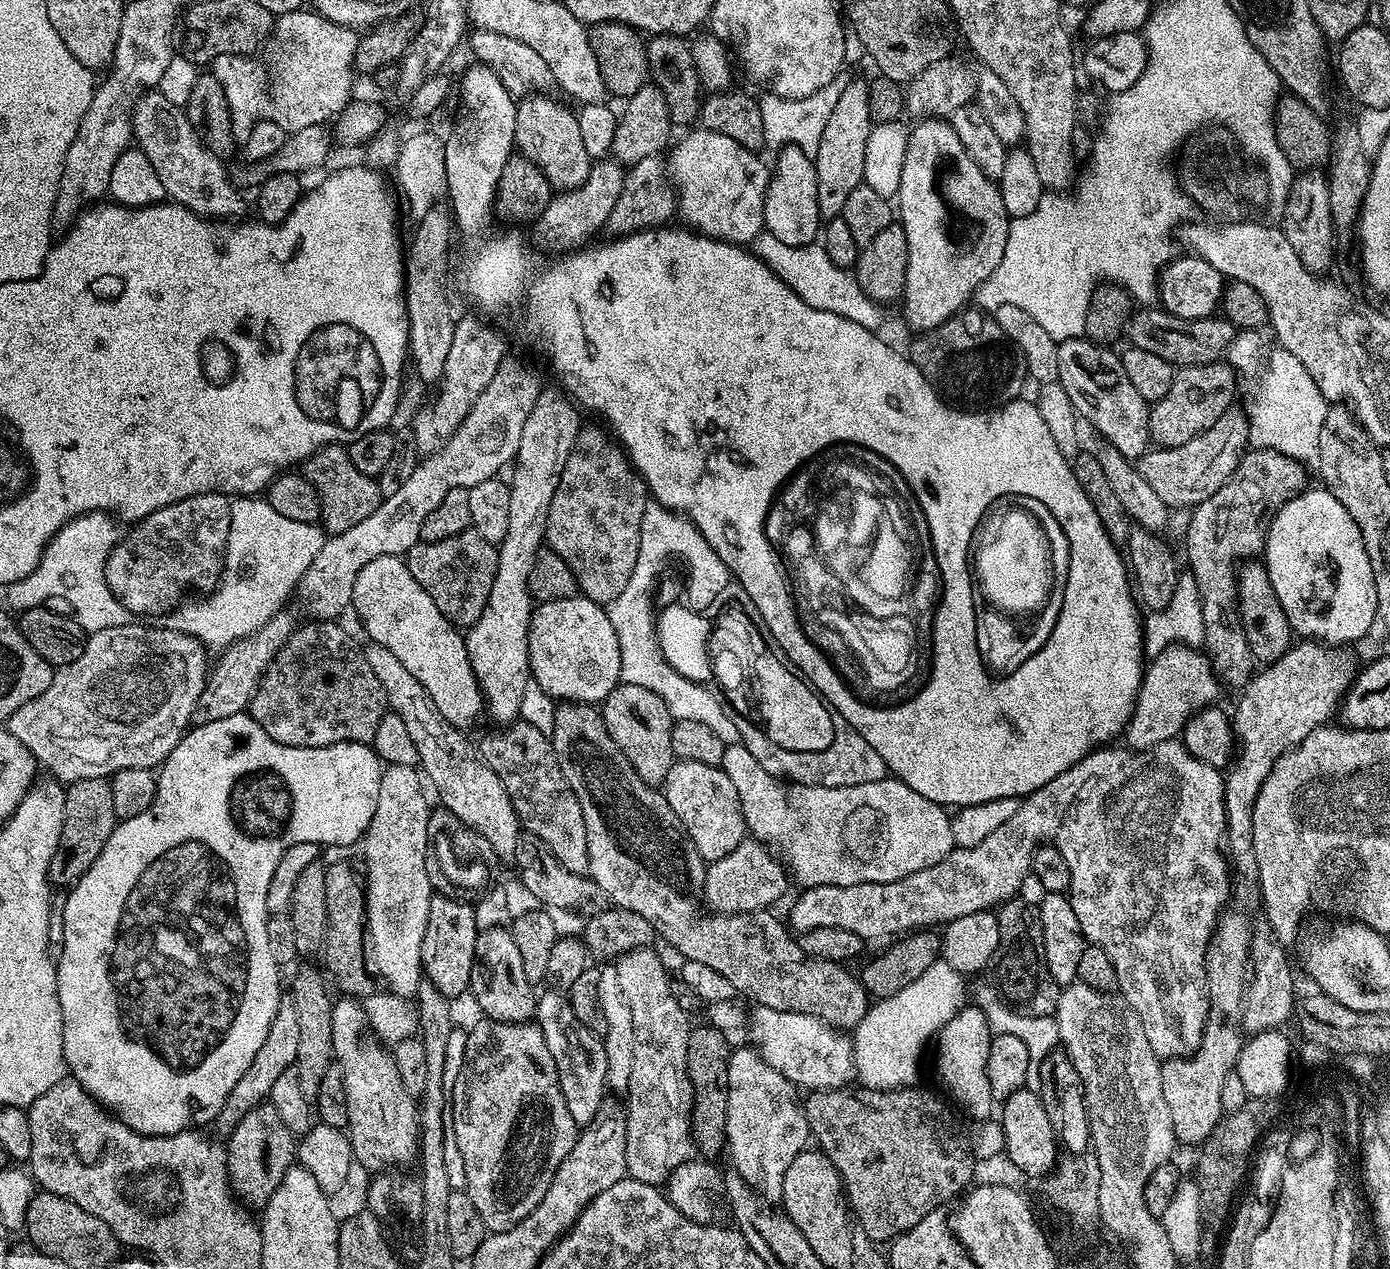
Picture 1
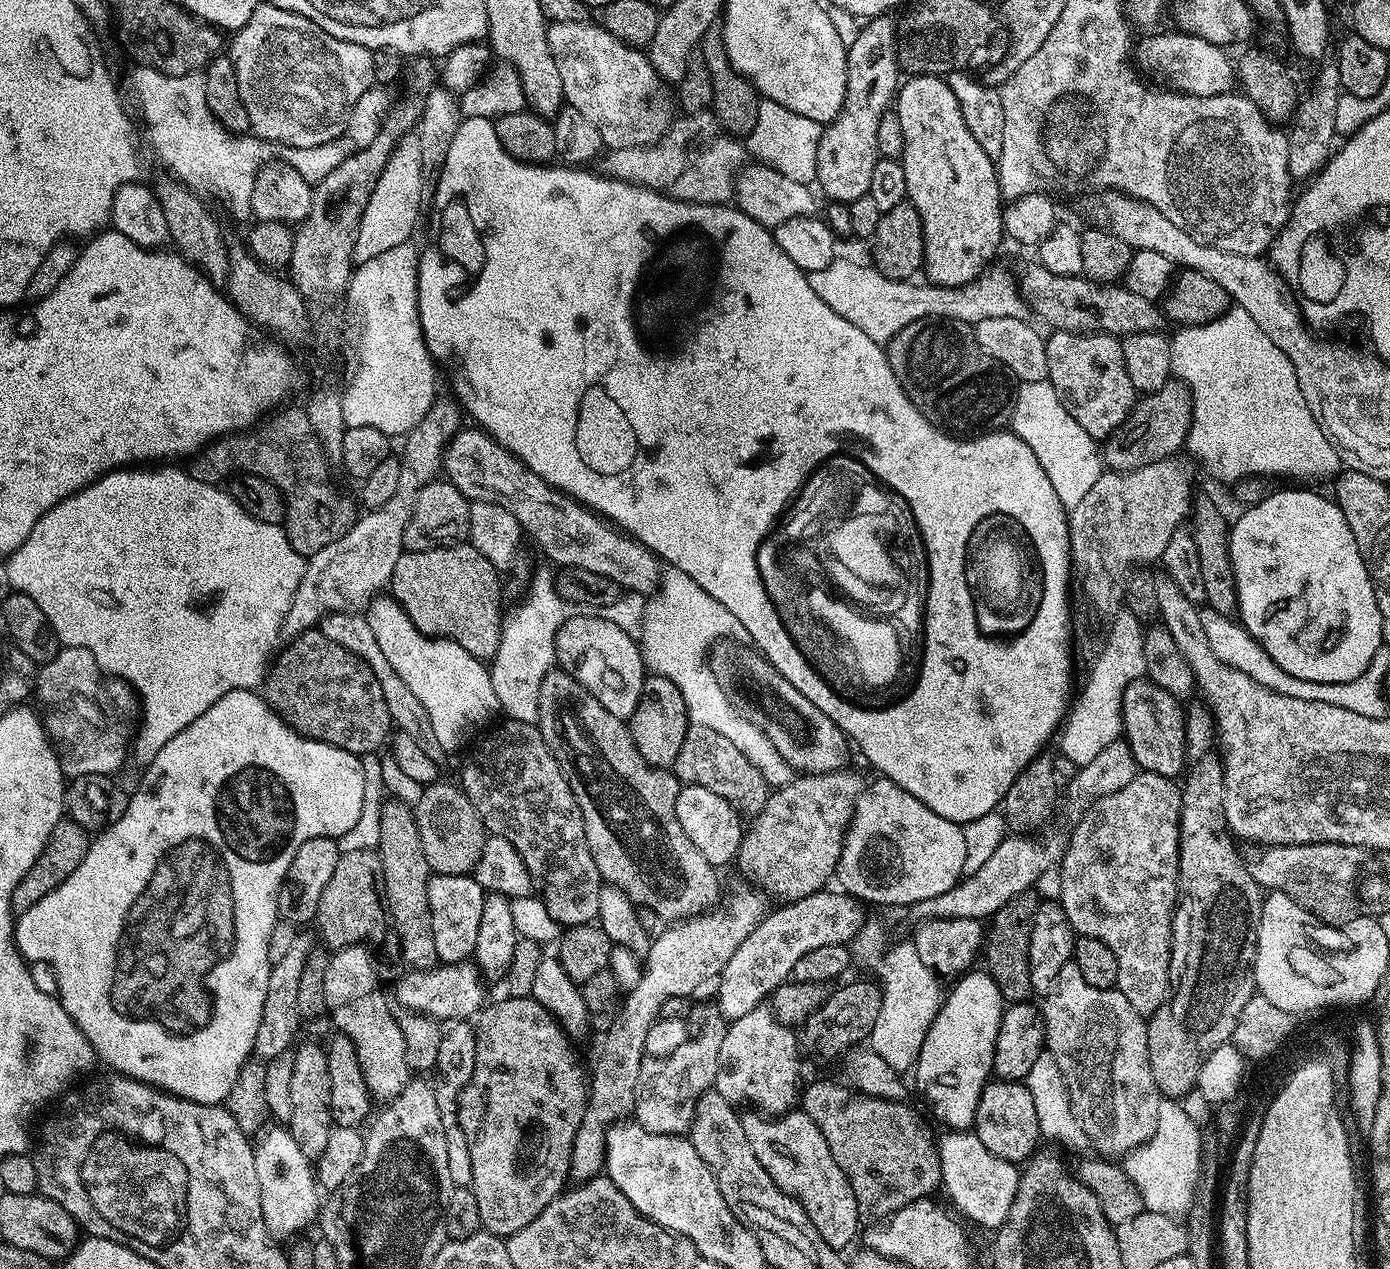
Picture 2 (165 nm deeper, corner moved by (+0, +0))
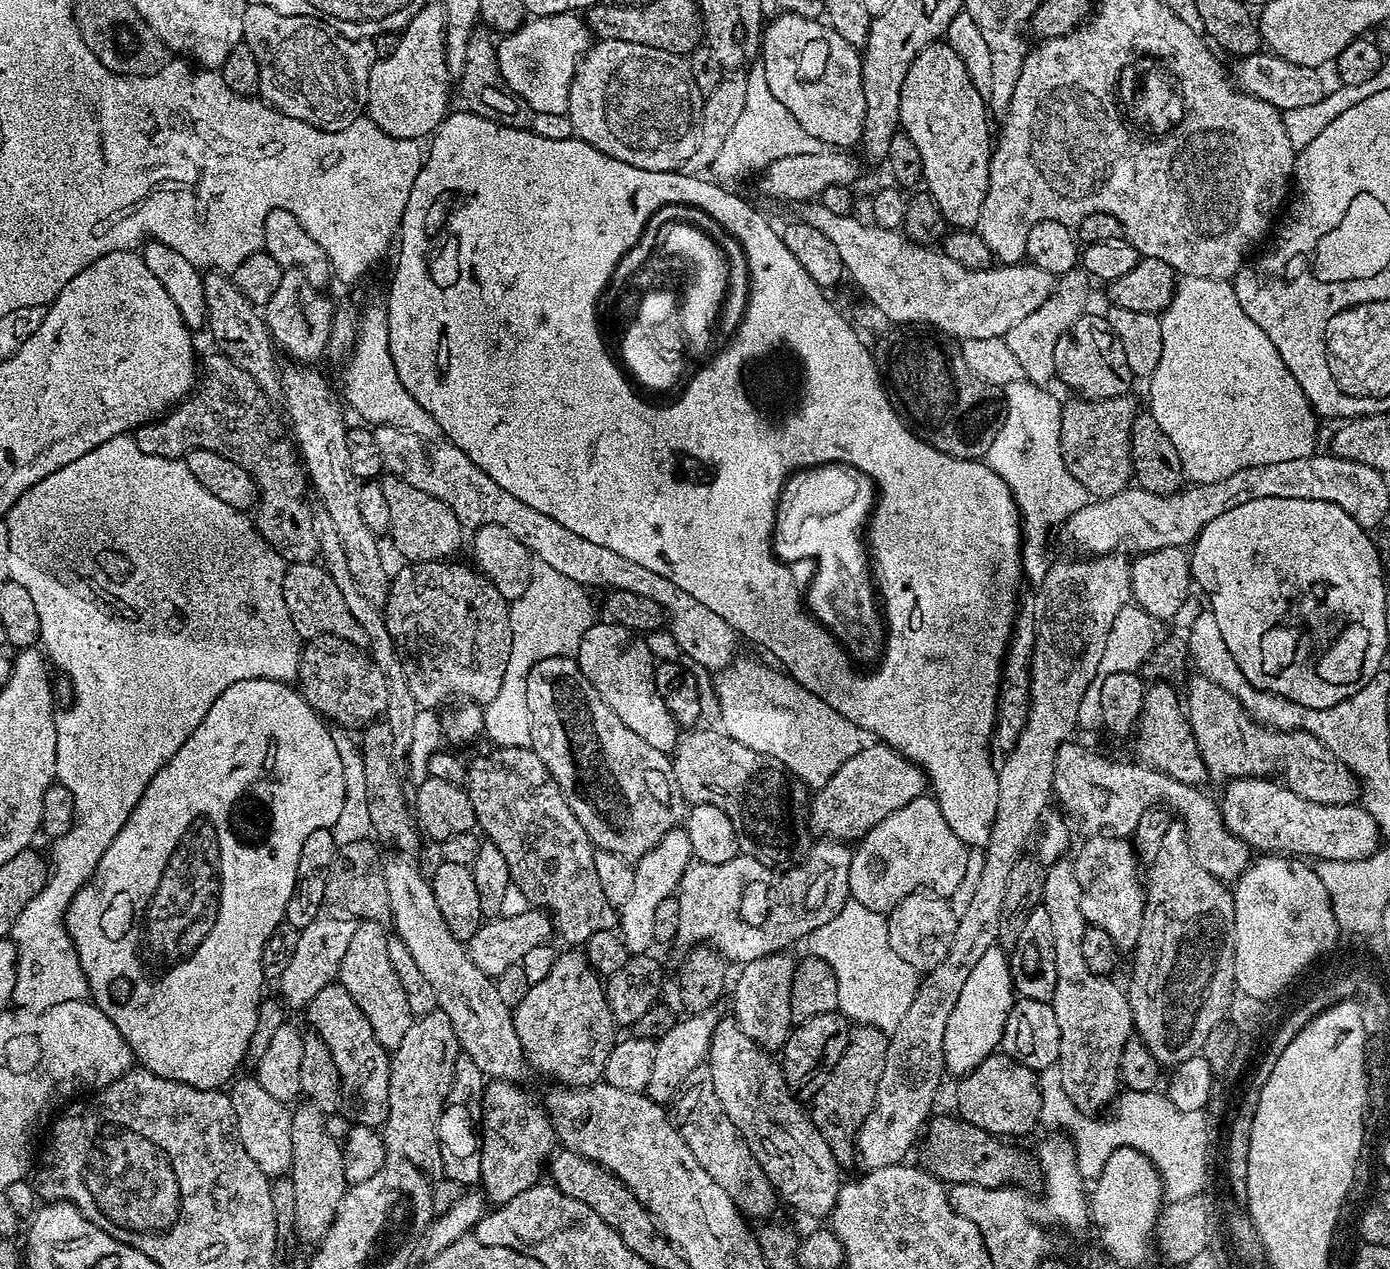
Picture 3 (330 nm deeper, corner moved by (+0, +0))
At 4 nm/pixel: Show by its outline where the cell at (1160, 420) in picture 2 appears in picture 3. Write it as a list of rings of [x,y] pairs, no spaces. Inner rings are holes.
[[[1131,395],[1112,400],[1072,398],[1061,410],[1061,454],[1066,470],[1080,480],[1089,497],[1103,498],[1124,491],[1133,483],[1131,430],[1138,408]]]

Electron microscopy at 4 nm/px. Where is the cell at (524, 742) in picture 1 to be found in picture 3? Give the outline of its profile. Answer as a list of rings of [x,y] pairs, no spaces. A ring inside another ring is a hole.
[[[493,747],[491,751],[467,765],[466,791],[474,806],[479,831],[486,837],[487,843],[502,850],[502,858],[506,858],[506,866],[510,866],[512,884],[526,896],[529,905],[552,917],[555,935],[568,943],[565,945],[584,946],[599,931],[615,929],[618,924],[617,909],[606,902],[606,894],[602,894],[602,886],[598,883],[598,870],[594,870],[597,849],[586,830],[582,830],[582,822],[574,818],[574,810],[570,810],[558,782],[554,782],[542,758],[538,758],[531,748]]]

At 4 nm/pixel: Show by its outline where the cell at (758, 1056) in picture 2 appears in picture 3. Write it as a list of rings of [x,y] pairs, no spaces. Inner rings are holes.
[[[788,954],[763,956],[739,969],[736,989],[732,992],[732,1012],[736,1025],[746,1038],[756,1041],[765,1050],[783,1049],[794,1027],[790,1014],[790,986],[794,982],[797,961]]]

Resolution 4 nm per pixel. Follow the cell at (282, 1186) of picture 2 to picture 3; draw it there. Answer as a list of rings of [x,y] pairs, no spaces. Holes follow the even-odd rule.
[[[251,1075],[242,1076],[231,1081],[228,1092],[234,1106],[236,1129],[242,1146],[246,1146],[246,1154],[254,1158],[254,1166],[258,1166],[262,1174],[269,1178],[287,1177],[292,1171],[292,1112],[289,1105],[271,1094],[266,1094],[266,1090],[262,1090],[262,1086]]]

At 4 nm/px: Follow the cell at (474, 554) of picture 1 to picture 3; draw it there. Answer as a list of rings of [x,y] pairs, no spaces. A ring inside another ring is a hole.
[[[432,560],[429,564],[405,563],[403,565],[405,568],[397,576],[395,573],[391,577],[388,585],[388,600],[382,605],[386,629],[393,636],[394,646],[400,655],[401,662],[404,664],[404,672],[409,682],[410,693],[414,696],[414,702],[417,703],[419,709],[440,710],[444,700],[450,699],[451,696],[457,696],[457,701],[460,702],[485,706],[497,697],[498,690],[501,689],[502,678],[505,677],[506,666],[509,665],[511,650],[509,601],[504,600],[502,594],[498,594],[495,586],[486,577],[481,576],[475,567],[469,566],[467,568],[464,564],[452,563],[456,562]]]

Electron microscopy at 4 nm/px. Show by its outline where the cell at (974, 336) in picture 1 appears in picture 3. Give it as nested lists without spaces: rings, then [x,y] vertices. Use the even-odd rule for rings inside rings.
[[[900,330],[888,344],[884,364],[879,365],[880,378],[888,393],[892,409],[908,425],[908,429],[925,444],[934,446],[955,460],[980,460],[998,437],[1002,419],[1002,404],[997,393],[989,384],[979,380],[966,366],[961,345],[955,339],[932,330]]]

